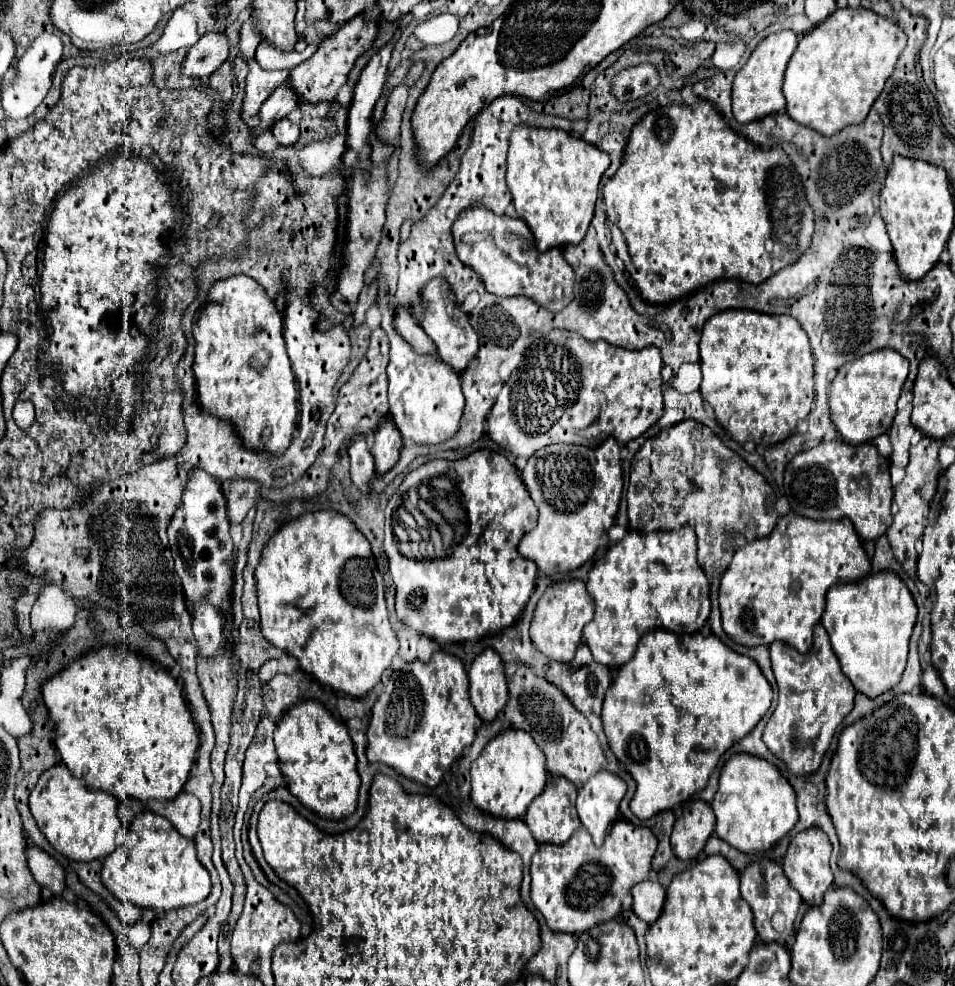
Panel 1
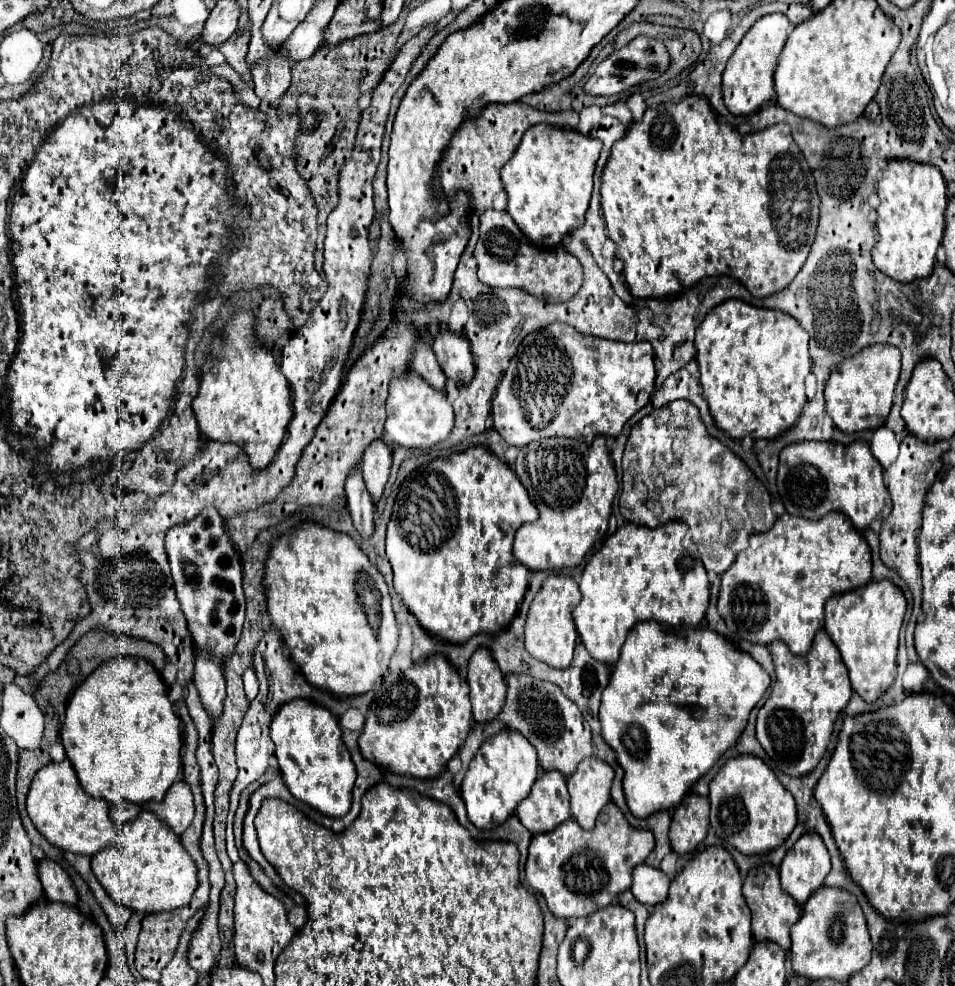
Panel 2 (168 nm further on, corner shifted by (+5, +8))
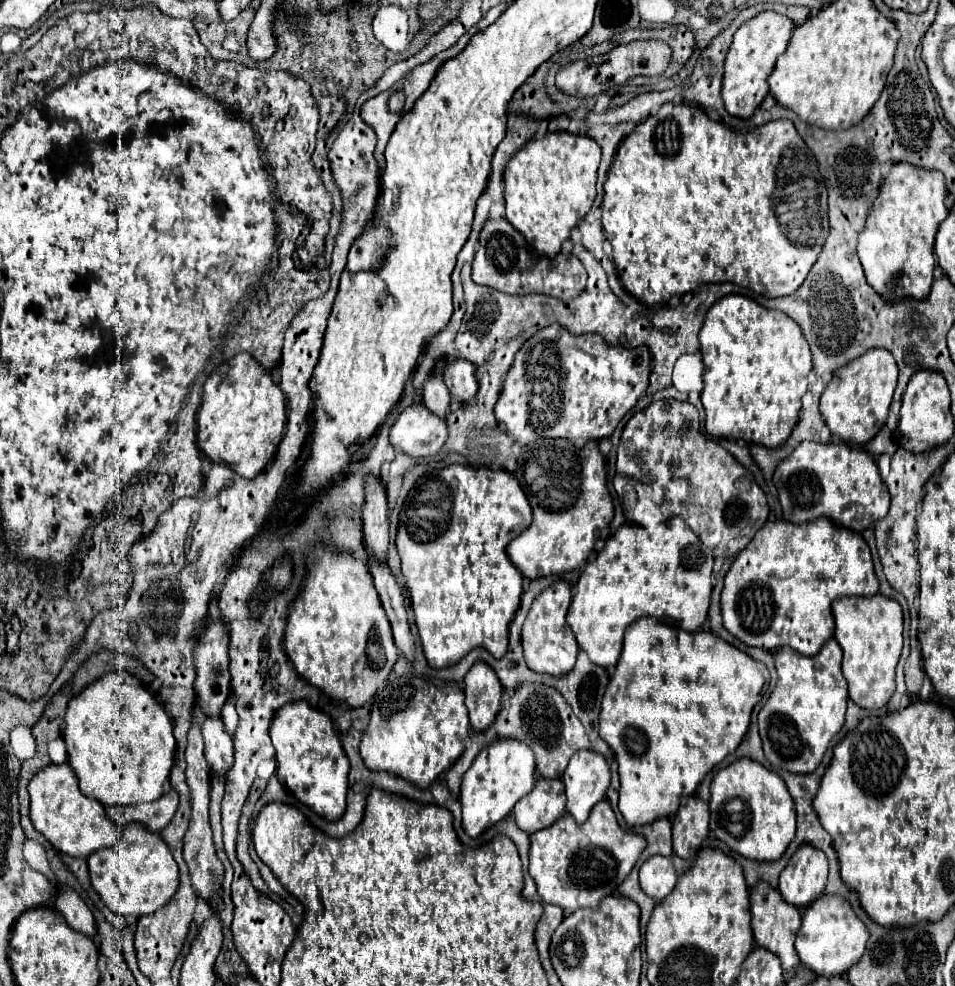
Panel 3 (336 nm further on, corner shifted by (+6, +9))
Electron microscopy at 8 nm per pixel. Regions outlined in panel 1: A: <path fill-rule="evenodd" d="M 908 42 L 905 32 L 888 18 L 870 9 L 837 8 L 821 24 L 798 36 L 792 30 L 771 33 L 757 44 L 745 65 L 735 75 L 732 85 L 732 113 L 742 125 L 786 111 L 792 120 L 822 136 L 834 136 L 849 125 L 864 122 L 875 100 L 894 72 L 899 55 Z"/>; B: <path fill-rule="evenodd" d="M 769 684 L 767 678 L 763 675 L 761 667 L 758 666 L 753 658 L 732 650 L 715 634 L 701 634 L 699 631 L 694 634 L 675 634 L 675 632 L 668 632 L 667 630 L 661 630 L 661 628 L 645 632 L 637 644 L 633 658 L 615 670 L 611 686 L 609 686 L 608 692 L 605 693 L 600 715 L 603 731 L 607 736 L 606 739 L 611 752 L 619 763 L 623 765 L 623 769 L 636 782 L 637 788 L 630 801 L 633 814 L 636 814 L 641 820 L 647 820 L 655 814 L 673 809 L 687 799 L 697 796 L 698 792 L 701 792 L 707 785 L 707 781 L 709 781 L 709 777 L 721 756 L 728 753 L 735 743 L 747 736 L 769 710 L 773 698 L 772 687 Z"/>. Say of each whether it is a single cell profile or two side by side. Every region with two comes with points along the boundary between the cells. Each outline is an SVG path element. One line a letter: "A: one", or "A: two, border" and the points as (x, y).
A: two, border (799, 36), (799, 41), (783, 74), (782, 93), (786, 110)
B: one

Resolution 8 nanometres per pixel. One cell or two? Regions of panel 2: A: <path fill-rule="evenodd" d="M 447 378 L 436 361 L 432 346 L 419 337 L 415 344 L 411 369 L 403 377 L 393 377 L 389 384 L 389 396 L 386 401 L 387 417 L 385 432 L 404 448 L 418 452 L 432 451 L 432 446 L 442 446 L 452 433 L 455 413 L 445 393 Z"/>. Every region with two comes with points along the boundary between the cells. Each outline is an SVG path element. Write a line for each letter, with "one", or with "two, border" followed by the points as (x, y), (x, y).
A: two, border (410, 369), (431, 387), (444, 392)

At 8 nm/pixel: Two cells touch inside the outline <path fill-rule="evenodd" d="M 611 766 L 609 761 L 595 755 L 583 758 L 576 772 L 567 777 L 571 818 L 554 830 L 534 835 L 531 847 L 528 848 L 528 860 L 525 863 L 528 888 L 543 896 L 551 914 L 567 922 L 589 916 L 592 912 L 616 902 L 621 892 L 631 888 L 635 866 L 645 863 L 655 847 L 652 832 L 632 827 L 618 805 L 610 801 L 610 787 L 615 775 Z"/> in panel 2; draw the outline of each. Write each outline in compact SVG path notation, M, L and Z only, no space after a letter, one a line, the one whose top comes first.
M595 755L583 758L576 772L567 777L567 790L571 808L571 817L586 831L594 829L600 809L610 801L610 787L614 780L614 769L611 763Z
M608 801L600 809L592 830L584 830L571 817L556 826L554 830L542 832L533 837L531 847L528 848L528 860L525 863L527 886L532 892L543 896L551 914L563 918L567 922L589 916L592 912L616 902L621 892L631 888L635 866L645 863L646 858L653 852L655 847L652 832L649 832L648 829L632 827L618 805L611 801Z

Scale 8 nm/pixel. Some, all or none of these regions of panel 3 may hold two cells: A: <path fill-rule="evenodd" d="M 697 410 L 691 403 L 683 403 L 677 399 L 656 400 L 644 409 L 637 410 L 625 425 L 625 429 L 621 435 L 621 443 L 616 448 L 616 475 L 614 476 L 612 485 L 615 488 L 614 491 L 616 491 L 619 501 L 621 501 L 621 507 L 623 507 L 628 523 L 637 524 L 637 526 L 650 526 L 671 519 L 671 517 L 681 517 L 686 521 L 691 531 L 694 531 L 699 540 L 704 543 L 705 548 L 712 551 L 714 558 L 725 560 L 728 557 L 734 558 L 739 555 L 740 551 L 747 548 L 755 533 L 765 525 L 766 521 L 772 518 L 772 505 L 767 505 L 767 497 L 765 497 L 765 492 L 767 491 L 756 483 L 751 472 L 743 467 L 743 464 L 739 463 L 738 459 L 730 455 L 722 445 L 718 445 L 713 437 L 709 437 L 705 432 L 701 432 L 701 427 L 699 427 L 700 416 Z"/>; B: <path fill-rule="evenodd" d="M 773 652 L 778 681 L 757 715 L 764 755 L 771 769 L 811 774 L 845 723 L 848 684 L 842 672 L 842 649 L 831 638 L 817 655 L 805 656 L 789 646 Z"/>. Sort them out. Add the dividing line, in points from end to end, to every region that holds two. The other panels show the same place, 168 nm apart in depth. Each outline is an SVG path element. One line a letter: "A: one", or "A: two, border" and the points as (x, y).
A: one
B: one

